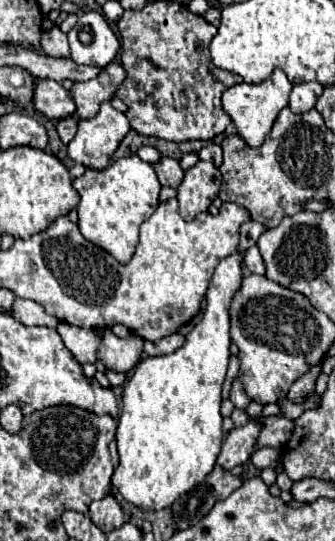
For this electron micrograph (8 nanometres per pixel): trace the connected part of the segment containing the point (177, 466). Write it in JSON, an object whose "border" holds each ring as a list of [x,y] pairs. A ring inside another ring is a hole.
{"border":[[[250,220],[240,228],[240,250],[226,260],[220,262],[220,266],[214,272],[214,278],[210,282],[208,294],[206,294],[206,312],[202,320],[186,334],[186,342],[182,348],[178,348],[172,354],[166,356],[146,356],[140,360],[140,364],[134,368],[134,374],[128,376],[122,392],[122,412],[118,418],[118,430],[116,430],[116,444],[118,444],[118,456],[120,464],[112,474],[112,484],[118,488],[118,492],[128,500],[130,504],[142,508],[142,510],[162,510],[168,508],[176,498],[180,498],[184,492],[190,492],[208,472],[212,472],[216,458],[220,454],[222,446],[222,416],[220,416],[220,392],[228,370],[228,358],[230,358],[230,314],[228,306],[236,290],[242,282],[242,264],[246,250],[258,242],[260,234],[264,232],[264,226]]]}

